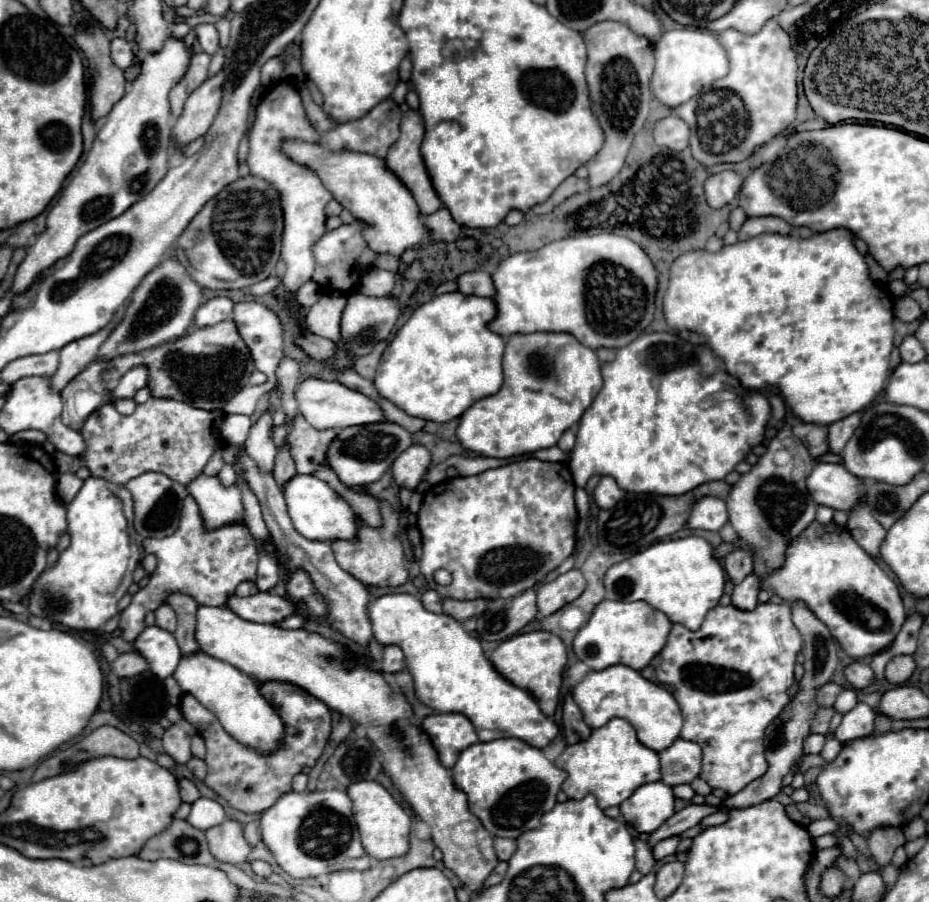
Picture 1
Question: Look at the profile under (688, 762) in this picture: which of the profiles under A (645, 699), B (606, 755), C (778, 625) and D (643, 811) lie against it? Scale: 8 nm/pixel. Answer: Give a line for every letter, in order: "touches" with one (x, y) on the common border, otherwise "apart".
A: touches (668, 746)
B: touches (660, 765)
C: touches (701, 751)
D: touches (666, 783)

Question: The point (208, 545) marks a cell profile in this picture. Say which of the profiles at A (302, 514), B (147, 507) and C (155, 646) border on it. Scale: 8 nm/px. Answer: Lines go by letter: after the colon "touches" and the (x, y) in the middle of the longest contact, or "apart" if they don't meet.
A: apart
B: touches (176, 527)
C: touches (138, 636)

